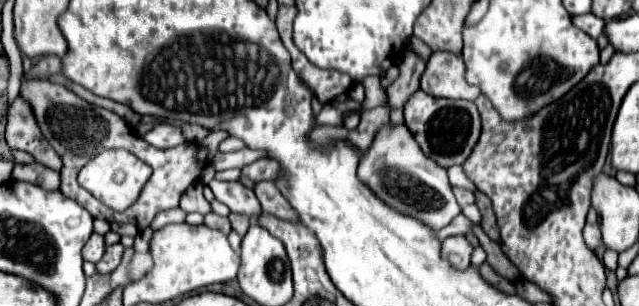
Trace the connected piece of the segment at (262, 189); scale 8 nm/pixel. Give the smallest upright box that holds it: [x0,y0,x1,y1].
[254,181,300,221]

